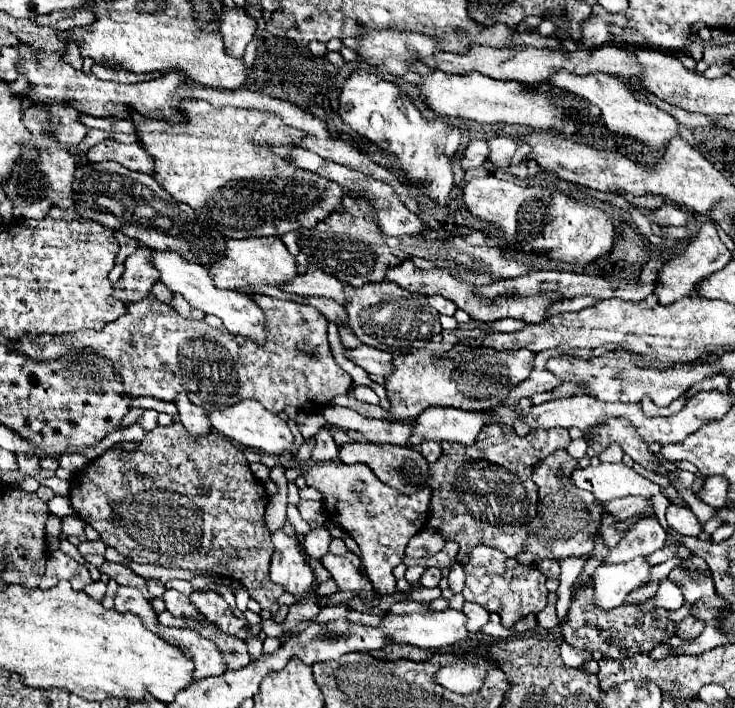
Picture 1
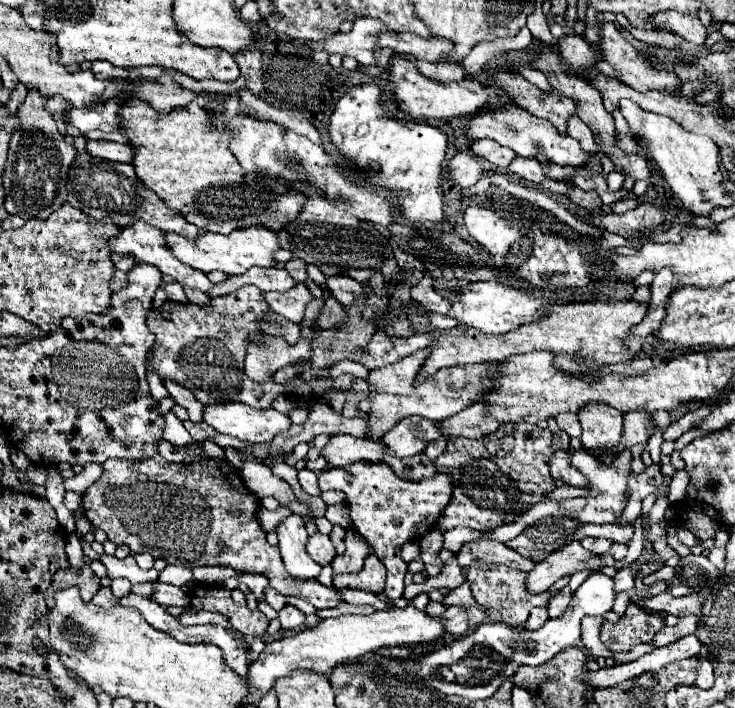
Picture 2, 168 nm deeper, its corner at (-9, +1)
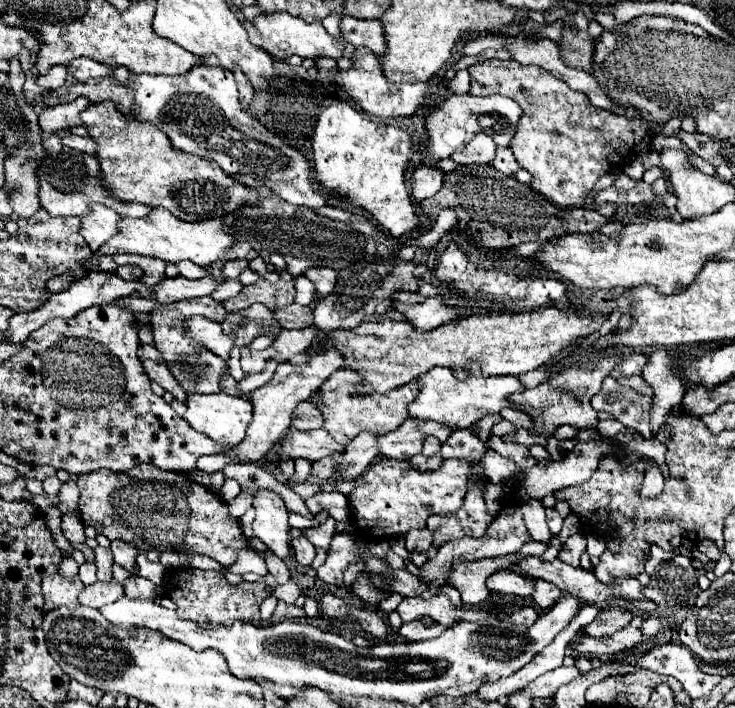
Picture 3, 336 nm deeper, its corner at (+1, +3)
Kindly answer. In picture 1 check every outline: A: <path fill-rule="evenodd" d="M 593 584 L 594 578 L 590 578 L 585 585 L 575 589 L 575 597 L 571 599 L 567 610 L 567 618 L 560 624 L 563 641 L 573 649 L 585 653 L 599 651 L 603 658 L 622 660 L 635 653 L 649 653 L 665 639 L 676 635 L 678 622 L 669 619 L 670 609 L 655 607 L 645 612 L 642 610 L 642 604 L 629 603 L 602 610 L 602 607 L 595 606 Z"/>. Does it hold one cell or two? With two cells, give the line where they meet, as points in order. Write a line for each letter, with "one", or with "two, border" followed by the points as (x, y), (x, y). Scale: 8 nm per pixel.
A: one

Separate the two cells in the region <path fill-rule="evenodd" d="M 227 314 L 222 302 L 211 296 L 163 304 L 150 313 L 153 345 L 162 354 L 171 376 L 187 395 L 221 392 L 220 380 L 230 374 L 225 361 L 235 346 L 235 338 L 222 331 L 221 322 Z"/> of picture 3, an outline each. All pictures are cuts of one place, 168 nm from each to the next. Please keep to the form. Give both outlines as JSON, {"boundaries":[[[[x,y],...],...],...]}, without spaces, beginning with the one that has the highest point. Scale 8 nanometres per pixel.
{"boundaries":[[[[204,296],[193,300],[179,300],[160,305],[150,313],[150,324],[153,330],[153,345],[162,354],[171,376],[180,384],[187,395],[214,394],[220,391],[222,376],[230,374],[225,360],[214,354],[211,349],[201,347],[199,341],[190,339],[185,331],[185,323],[191,317],[204,317],[212,322],[221,323],[226,319],[228,312],[222,302],[217,302],[211,296]]],[[[191,317],[185,323],[185,331],[190,339],[199,341],[201,347],[211,349],[225,361],[229,358],[230,350],[235,346],[234,336],[224,334],[221,323],[212,322],[204,317]]]]}

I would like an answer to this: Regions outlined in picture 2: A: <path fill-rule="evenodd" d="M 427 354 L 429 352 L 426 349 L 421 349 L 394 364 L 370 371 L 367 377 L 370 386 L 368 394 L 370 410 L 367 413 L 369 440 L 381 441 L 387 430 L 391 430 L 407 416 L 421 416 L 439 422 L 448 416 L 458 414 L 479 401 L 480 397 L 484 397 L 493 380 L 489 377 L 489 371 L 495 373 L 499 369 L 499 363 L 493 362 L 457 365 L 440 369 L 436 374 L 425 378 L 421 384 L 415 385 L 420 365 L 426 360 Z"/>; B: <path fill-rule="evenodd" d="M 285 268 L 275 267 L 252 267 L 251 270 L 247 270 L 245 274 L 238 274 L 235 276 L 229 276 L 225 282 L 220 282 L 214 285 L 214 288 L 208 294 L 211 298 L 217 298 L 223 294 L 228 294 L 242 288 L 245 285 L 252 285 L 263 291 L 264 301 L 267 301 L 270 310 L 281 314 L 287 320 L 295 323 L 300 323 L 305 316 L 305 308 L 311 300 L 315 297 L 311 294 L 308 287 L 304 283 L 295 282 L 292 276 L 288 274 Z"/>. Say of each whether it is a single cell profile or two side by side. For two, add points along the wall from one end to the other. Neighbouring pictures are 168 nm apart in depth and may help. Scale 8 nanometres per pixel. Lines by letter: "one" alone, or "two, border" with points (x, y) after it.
A: one
B: two, border (296, 282), (289, 289), (263, 292)

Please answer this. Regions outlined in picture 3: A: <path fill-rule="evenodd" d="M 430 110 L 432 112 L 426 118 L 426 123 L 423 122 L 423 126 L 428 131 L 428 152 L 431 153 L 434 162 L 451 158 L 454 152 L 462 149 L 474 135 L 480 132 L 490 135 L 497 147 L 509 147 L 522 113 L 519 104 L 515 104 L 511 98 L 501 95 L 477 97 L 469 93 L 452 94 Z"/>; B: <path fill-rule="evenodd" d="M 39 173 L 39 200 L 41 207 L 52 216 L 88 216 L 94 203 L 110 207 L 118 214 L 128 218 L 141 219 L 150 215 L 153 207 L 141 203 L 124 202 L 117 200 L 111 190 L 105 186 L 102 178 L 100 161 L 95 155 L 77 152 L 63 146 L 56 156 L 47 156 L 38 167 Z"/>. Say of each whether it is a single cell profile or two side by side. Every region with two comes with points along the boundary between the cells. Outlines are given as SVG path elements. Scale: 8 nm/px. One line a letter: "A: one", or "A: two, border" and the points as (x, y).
A: one
B: one

